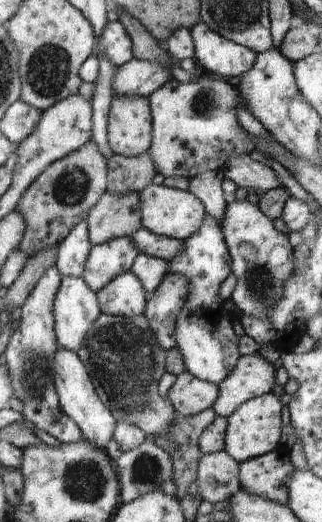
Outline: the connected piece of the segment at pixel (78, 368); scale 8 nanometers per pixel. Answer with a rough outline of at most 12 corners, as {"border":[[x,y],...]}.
{"border":[[58,345],[54,383],[64,411],[102,450],[114,416],[77,352]]}

